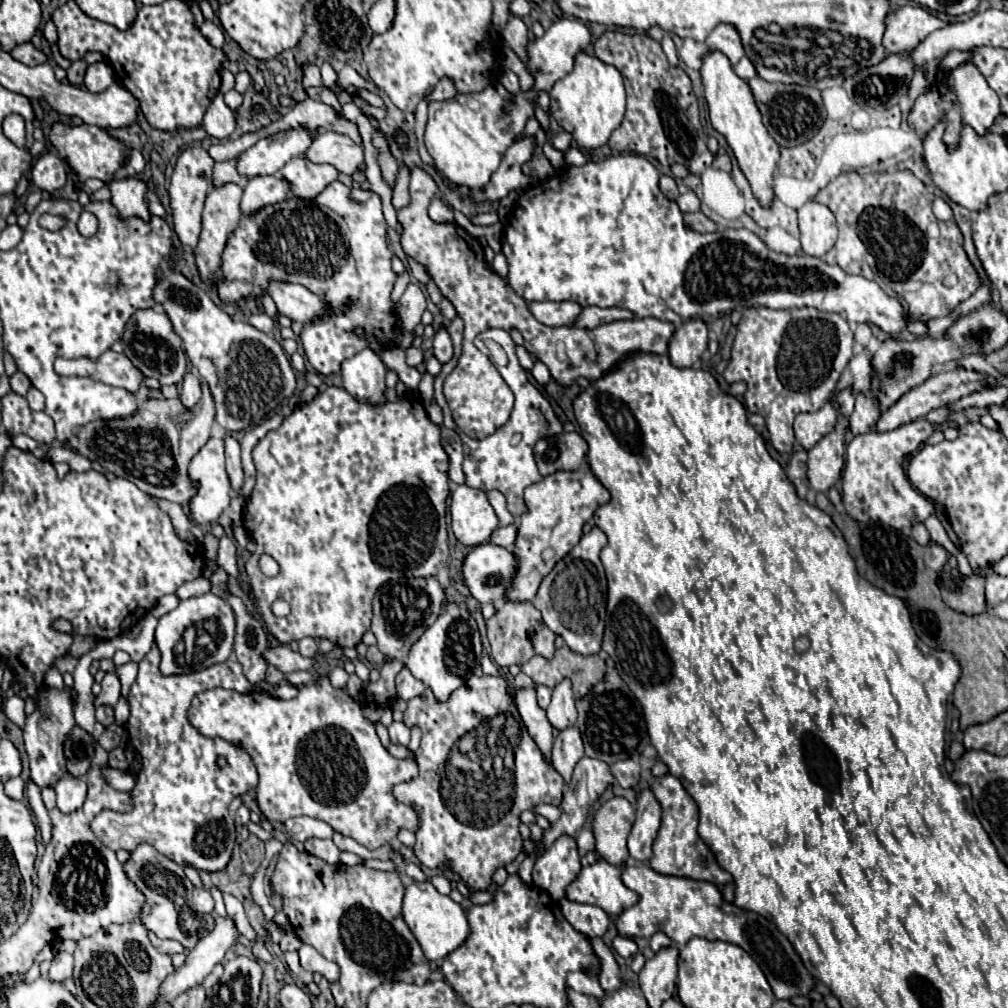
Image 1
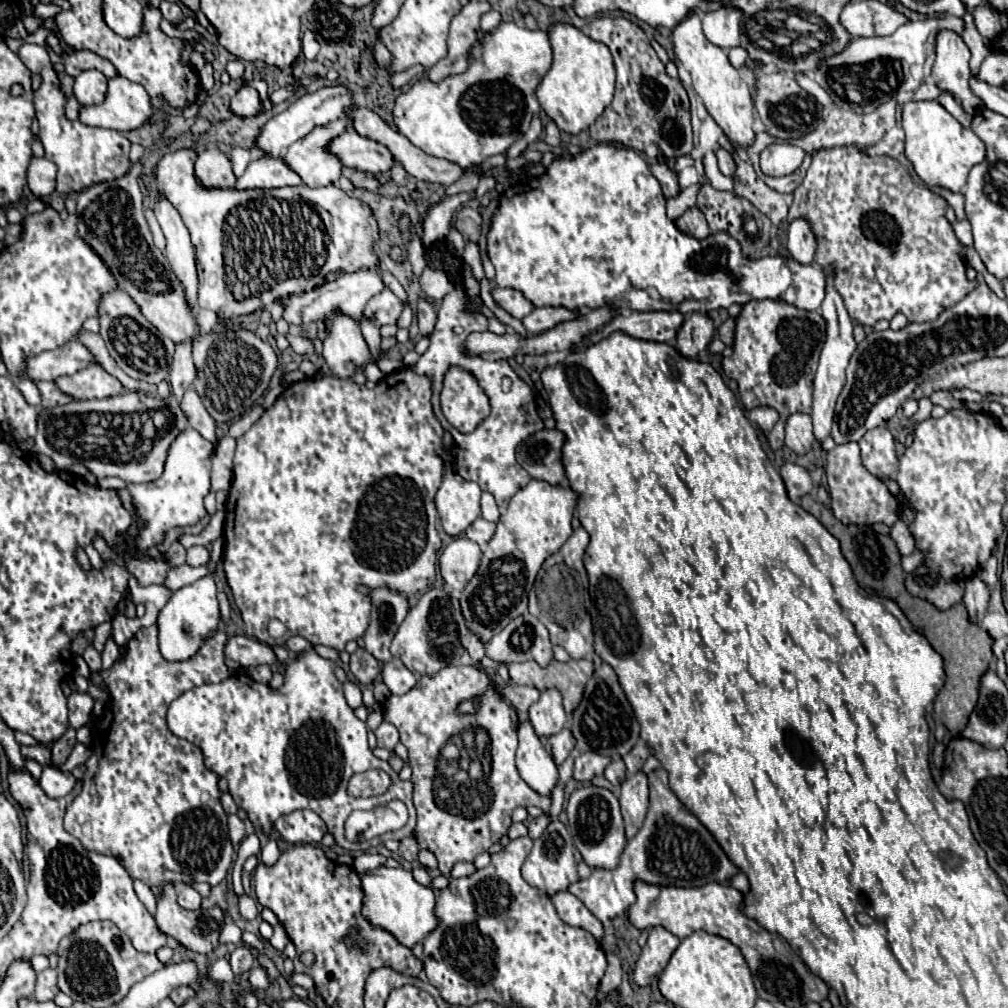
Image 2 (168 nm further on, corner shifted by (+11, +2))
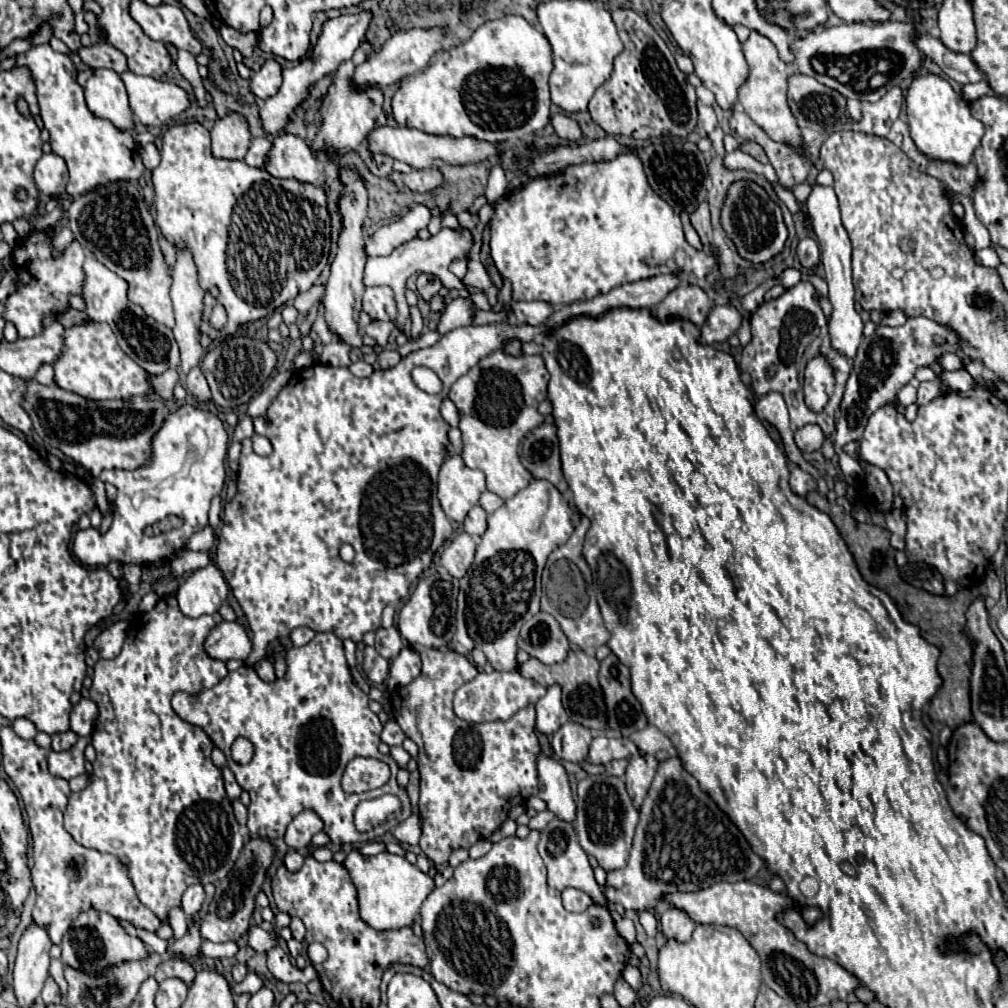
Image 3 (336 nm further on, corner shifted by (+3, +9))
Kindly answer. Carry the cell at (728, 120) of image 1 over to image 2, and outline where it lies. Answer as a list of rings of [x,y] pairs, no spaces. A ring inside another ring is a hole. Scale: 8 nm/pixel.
[[[691,11],[677,27],[673,27],[671,37],[673,37],[675,57],[689,71],[691,81],[693,81],[693,89],[703,99],[709,115],[723,129],[723,133],[729,137],[729,141],[737,141],[737,145],[741,145],[741,147],[751,145],[755,139],[755,133],[753,133],[755,105],[751,101],[749,87],[741,79],[739,71],[729,63],[725,49],[709,43],[709,39],[703,35],[701,13]]]

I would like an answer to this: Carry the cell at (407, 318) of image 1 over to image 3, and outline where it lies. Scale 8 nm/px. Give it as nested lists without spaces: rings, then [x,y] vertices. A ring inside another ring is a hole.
[[[377,286],[377,288],[367,288],[363,294],[363,310],[381,322],[393,322],[397,320],[397,302],[395,294],[389,286]]]

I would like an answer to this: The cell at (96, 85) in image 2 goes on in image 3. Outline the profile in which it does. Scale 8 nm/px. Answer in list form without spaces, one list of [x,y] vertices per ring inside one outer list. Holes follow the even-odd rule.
[[[105,68],[93,70],[91,78],[85,84],[85,100],[95,116],[111,120],[117,124],[117,128],[129,130],[133,126],[127,92],[117,72]]]

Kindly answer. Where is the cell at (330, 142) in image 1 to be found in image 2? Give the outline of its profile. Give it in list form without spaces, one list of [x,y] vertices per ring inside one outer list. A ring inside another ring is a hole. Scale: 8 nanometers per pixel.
[[[353,129],[333,139],[329,149],[341,159],[345,167],[355,167],[359,171],[369,173],[387,173],[395,161],[385,145],[369,137],[357,135],[357,131]]]

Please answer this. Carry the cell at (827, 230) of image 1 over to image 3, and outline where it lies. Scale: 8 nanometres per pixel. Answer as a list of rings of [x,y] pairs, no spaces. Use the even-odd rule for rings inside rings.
[[[813,238],[799,240],[797,256],[799,256],[803,266],[815,266],[819,262],[819,246],[817,246],[817,242]]]

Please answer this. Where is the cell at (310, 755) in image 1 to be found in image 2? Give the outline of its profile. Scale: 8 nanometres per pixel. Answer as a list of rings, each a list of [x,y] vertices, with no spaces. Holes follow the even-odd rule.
[[[309,647],[309,651],[303,651],[301,655],[297,655],[297,657],[287,665],[287,669],[285,669],[285,683],[283,683],[279,689],[271,689],[269,685],[257,683],[257,681],[253,681],[247,673],[231,675],[229,679],[225,679],[225,681],[221,681],[221,683],[217,683],[217,685],[207,683],[207,685],[195,687],[195,689],[183,693],[181,697],[177,697],[177,699],[169,705],[169,709],[167,709],[167,727],[169,727],[177,737],[187,739],[189,743],[197,745],[197,747],[203,751],[205,765],[207,765],[211,771],[215,771],[217,775],[223,775],[223,777],[229,781],[229,793],[233,795],[235,803],[237,803],[241,809],[247,811],[249,821],[251,821],[255,827],[259,827],[265,835],[271,835],[271,833],[273,833],[273,823],[275,823],[281,815],[289,815],[289,813],[293,813],[293,811],[297,811],[297,809],[311,809],[311,811],[315,811],[315,813],[325,821],[327,831],[335,837],[335,843],[337,843],[339,847],[343,847],[343,849],[347,849],[347,851],[365,851],[365,849],[369,849],[373,843],[381,843],[383,837],[379,837],[377,841],[349,843],[349,841],[345,839],[345,829],[343,829],[343,825],[345,825],[349,813],[355,811],[355,809],[373,809],[373,807],[377,807],[377,805],[385,805],[385,803],[389,803],[391,799],[399,799],[399,801],[403,801],[403,803],[407,805],[407,809],[409,809],[409,821],[407,821],[407,825],[405,825],[401,831],[391,833],[391,839],[403,839],[403,837],[409,837],[409,835],[415,831],[415,807],[413,807],[413,801],[411,801],[413,783],[411,783],[411,781],[401,781],[399,775],[391,769],[391,765],[389,765],[387,761],[381,761],[381,759],[377,759],[377,757],[373,755],[373,751],[371,751],[369,745],[367,745],[367,725],[365,725],[365,721],[361,721],[361,719],[353,713],[353,709],[347,705],[345,695],[343,695],[343,685],[337,681],[333,669],[335,669],[335,663],[333,663],[333,661],[319,657],[319,655],[315,653],[315,649]],[[367,769],[383,769],[383,771],[391,777],[391,787],[389,787],[383,795],[369,797],[369,799],[353,799],[353,797],[349,797],[349,795],[347,795],[347,781],[349,781],[349,777],[351,777],[353,773],[361,773],[361,771],[367,771]]]

